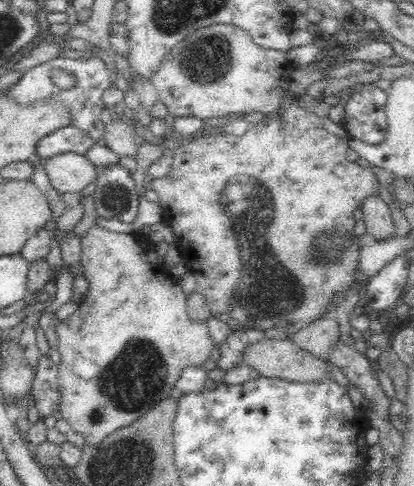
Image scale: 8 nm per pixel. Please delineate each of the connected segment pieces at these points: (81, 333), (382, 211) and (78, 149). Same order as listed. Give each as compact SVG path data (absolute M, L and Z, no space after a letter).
M94 223L86 232L86 236L80 238L81 268L83 277L87 282L87 291L78 309L69 317L60 320L59 325L54 327L58 336L59 344L57 350L61 356L58 367L58 388L60 396L60 418L66 419L71 430L82 434L85 442L94 446L100 444L109 434L116 432L119 428L128 426L144 416L158 401L166 396L173 396L176 393L174 388L180 372L190 366L202 366L206 360L215 357L214 342L211 340L209 328L206 322L193 321L188 317L187 294L178 285L178 280L173 278L163 266L161 257L156 252L156 244L147 240L136 240L132 235L115 233L109 231L97 223Z
M368 196L361 204L359 216L365 222L367 234L373 241L385 241L396 235L389 206L379 196Z
M70 125L40 138L35 148L35 155L46 159L56 154L66 154L66 152L84 155L94 143L100 142L94 141L90 135Z

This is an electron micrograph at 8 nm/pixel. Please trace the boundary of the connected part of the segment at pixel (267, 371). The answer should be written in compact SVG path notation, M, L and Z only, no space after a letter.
M263 338L254 347L246 350L243 363L257 370L262 376L286 381L298 381L298 383L321 381L332 376L330 369L328 369L328 361L310 354L290 339Z

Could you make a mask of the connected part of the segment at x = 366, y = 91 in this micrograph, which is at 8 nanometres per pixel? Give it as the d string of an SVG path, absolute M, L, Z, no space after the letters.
M362 83L346 94L346 114L341 124L349 137L369 145L386 141L389 130L385 109L387 96L387 92L377 88L374 83Z

